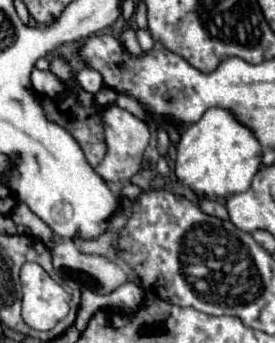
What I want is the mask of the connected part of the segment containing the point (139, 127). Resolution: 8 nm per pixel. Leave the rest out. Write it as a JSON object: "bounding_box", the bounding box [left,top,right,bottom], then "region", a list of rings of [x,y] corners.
{"bounding_box":[94,106,150,182],"region":[[[108,106],[104,110],[104,136],[106,136],[106,144],[108,144],[108,152],[104,156],[104,160],[94,168],[94,172],[106,180],[106,182],[124,182],[130,180],[140,168],[142,168],[142,158],[144,158],[144,150],[150,142],[150,128],[144,120],[136,118],[134,114],[130,114],[128,110],[120,108],[120,106]]]}

